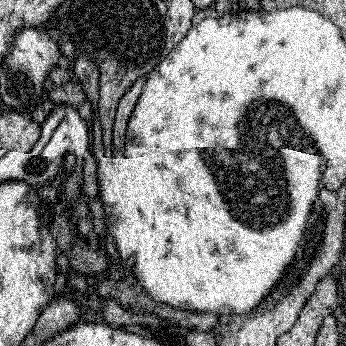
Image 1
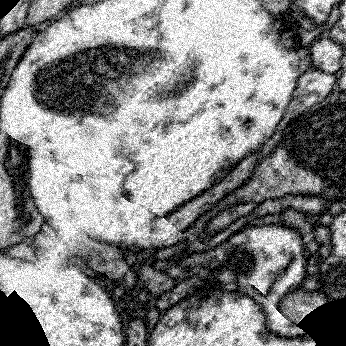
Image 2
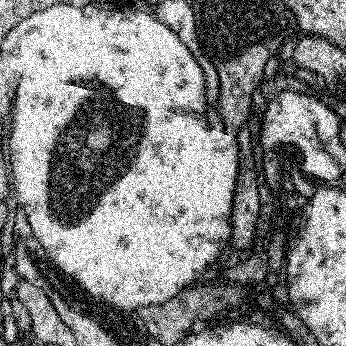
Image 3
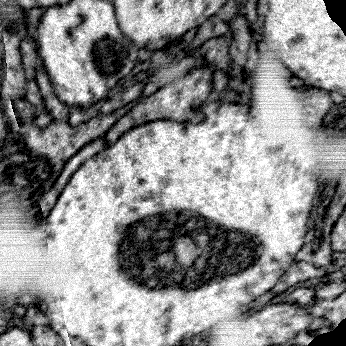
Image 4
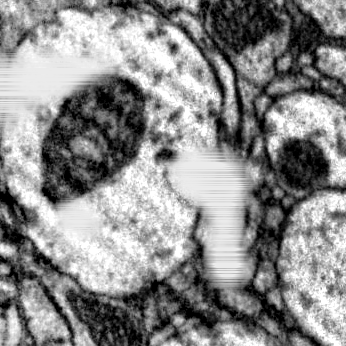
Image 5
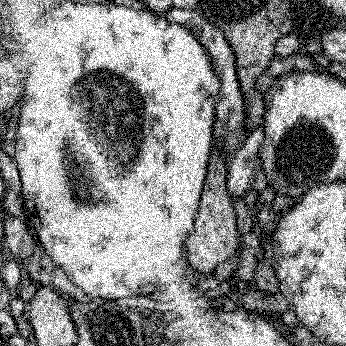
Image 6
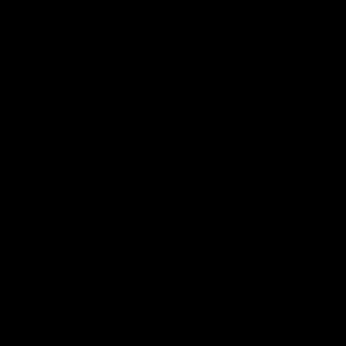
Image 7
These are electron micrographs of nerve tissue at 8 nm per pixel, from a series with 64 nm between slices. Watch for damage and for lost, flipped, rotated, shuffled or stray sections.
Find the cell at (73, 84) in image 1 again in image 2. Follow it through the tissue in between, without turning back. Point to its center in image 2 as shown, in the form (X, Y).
(302, 224)

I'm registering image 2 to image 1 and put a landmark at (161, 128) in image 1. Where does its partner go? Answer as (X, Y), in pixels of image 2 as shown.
(206, 142)

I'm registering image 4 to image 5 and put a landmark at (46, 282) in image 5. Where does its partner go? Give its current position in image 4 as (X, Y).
(324, 220)

